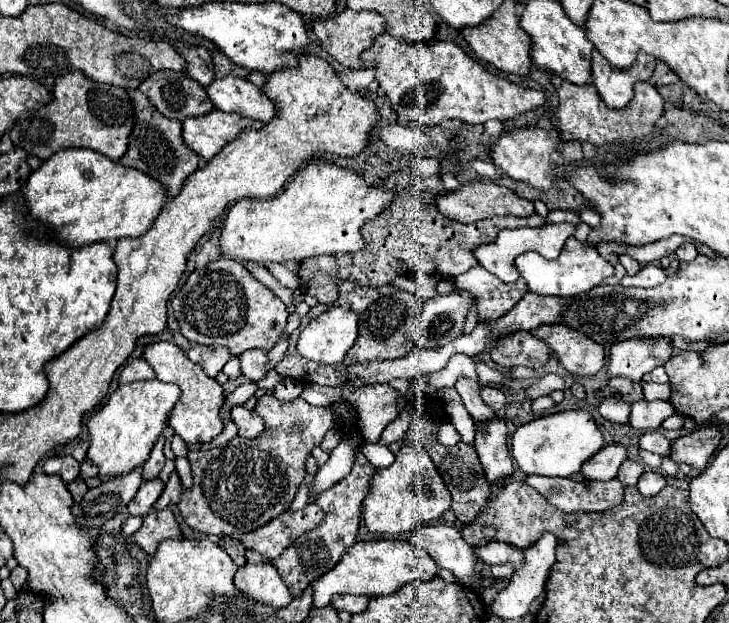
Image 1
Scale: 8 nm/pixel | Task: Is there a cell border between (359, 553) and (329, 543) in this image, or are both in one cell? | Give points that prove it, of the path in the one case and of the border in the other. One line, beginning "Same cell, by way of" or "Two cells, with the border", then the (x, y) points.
Two cells, with the border (311, 587), (318, 578), (330, 573), (338, 564), (340, 558), (348, 551), (348, 548), (351, 548), (357, 542)

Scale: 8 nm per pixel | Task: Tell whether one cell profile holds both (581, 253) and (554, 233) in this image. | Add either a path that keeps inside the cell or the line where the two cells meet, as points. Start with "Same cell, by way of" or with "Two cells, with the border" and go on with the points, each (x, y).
Two cells, with the border (520, 276), (514, 264), (518, 256), (532, 251), (537, 252), (546, 260), (555, 260), (562, 253), (566, 240), (574, 235)

